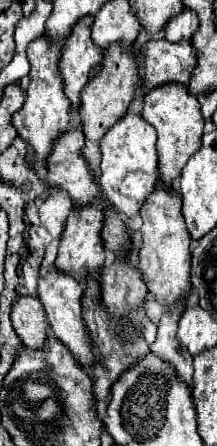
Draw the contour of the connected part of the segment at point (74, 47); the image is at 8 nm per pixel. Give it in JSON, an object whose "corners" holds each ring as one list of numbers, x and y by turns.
{"corners":[[92,16,78,20,60,58,60,74,64,78,64,92,70,98,76,114,80,108,82,88,90,82,90,76,94,76,96,68,100,68,104,60,102,48,98,48,92,42,90,24,92,24]]}

